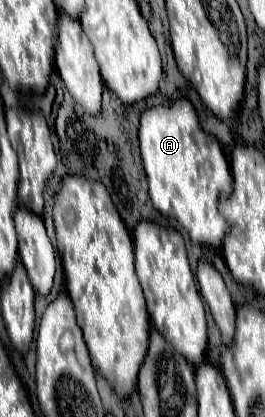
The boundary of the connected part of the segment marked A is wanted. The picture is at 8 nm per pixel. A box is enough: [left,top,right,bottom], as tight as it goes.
[139,99,231,247]

